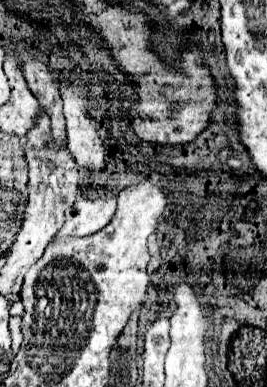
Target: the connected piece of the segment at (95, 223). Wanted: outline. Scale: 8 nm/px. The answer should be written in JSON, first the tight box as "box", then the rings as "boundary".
{"box":[57,198,117,238],"boundary":[[[77,198],[75,204],[65,212],[65,224],[57,236],[83,238],[83,236],[91,236],[99,232],[101,228],[107,226],[107,222],[111,222],[115,204],[117,204],[115,198],[107,198],[107,200]]]}

